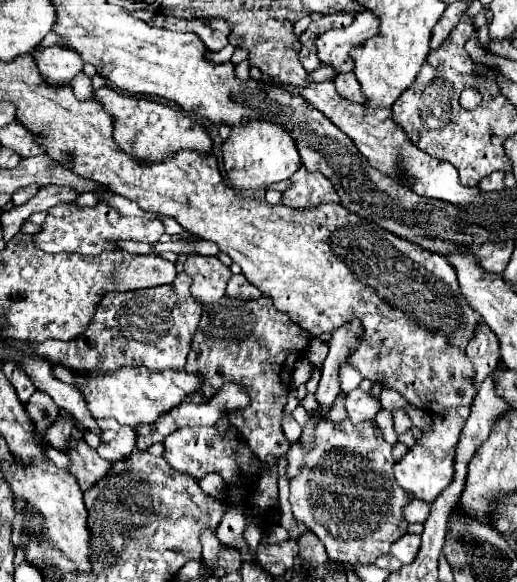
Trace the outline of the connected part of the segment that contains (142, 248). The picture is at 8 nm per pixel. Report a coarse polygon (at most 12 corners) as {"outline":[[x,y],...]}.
{"outline":[[117,241],[121,250],[132,254],[150,254],[152,245],[142,242]]}

